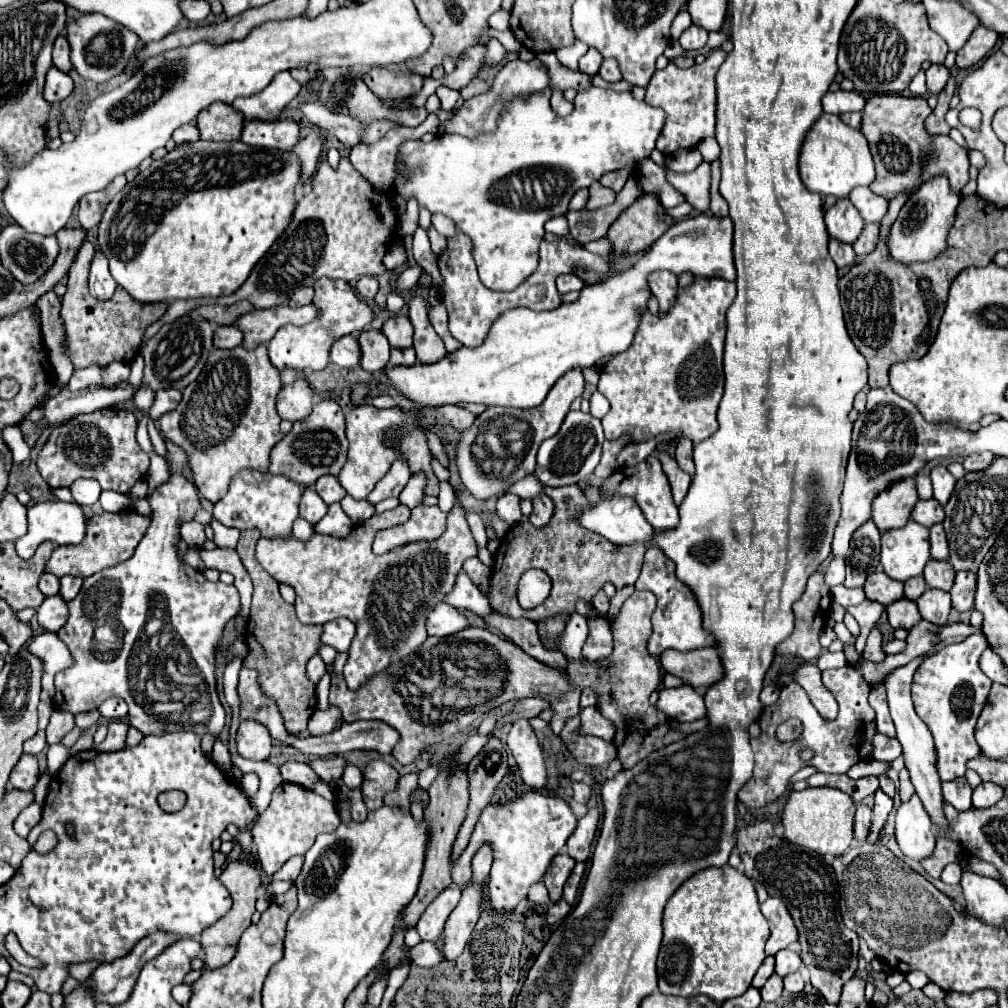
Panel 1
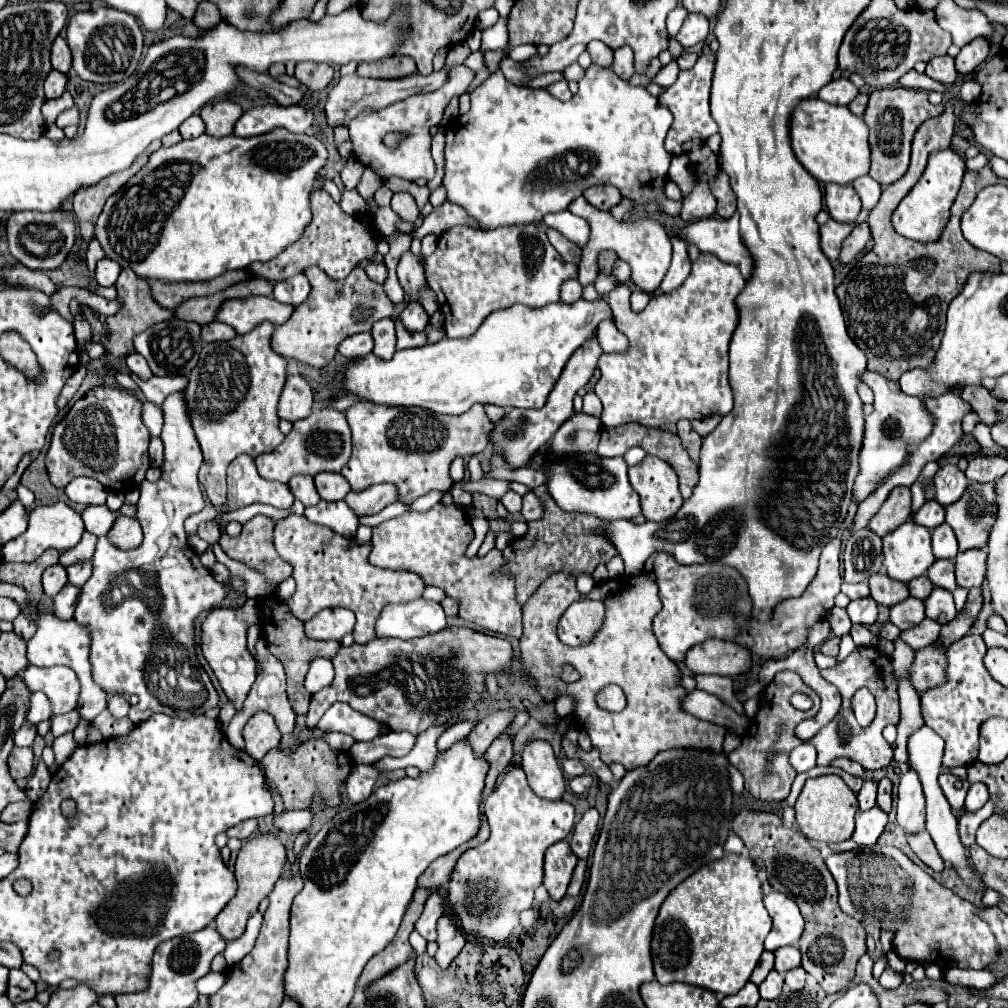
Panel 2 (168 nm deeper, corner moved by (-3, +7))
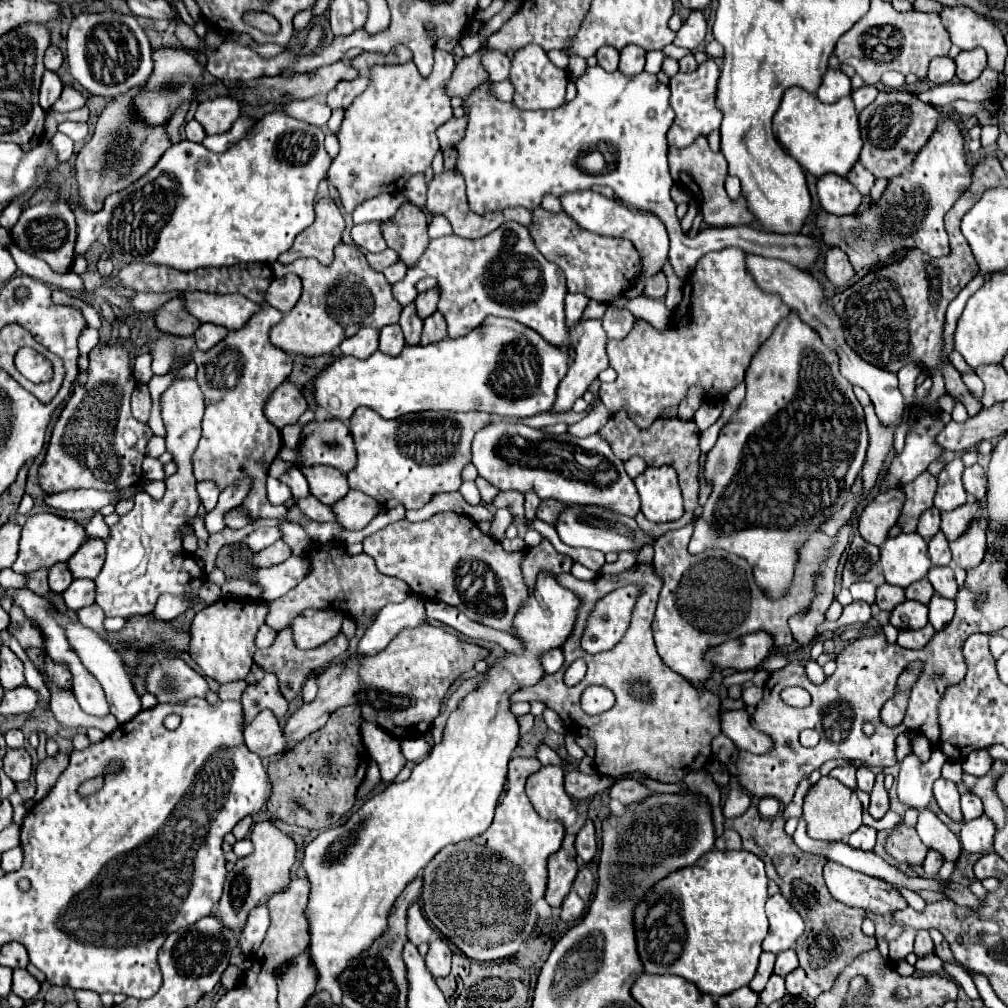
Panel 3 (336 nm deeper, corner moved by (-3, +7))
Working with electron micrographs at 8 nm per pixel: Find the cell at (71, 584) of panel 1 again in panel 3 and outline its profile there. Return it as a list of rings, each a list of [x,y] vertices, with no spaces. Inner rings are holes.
[[[87,540],[81,548],[67,560],[73,578],[95,578],[103,568],[105,560],[105,542],[103,540]]]

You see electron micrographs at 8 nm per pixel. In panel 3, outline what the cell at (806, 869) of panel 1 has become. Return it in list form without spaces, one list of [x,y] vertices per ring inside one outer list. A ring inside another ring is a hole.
[[[751,804],[745,814],[727,820],[725,826],[737,830],[739,836],[743,838],[743,848],[757,854],[765,862],[767,876],[775,878],[781,894],[803,916],[805,932],[795,946],[799,956],[799,966],[817,986],[821,986],[821,990],[829,990],[845,966],[849,966],[859,954],[873,950],[877,946],[873,936],[865,936],[861,932],[861,922],[867,916],[865,910],[849,908],[833,900],[823,880],[823,864],[827,862],[827,858],[801,852],[801,848],[797,848],[793,838],[785,832],[783,816],[763,818],[757,812],[757,806]]]

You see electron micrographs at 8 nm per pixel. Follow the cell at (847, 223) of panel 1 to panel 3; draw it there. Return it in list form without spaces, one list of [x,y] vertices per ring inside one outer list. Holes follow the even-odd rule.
[[[825,174],[817,182],[817,196],[823,210],[831,214],[853,214],[859,210],[863,196],[843,176]]]

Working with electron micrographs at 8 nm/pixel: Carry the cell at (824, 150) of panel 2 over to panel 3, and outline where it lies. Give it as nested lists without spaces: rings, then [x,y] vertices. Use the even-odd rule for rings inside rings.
[[[827,70],[817,90],[817,96],[801,88],[789,88],[783,94],[781,106],[773,116],[773,132],[779,144],[807,172],[811,172],[817,178],[821,178],[823,174],[847,176],[853,164],[857,164],[859,160],[863,140],[857,122],[857,112],[849,94],[851,94],[851,80],[841,70]],[[823,102],[833,102],[833,104],[823,104]]]

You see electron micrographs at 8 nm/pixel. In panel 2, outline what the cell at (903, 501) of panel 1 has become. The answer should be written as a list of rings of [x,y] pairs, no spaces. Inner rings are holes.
[[[897,486],[883,502],[879,512],[869,520],[869,528],[877,536],[885,536],[893,532],[893,528],[901,526],[911,514],[911,490],[907,486]]]

